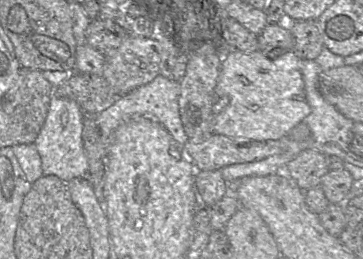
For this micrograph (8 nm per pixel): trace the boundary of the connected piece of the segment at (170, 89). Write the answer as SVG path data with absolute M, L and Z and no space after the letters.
M158 75L154 80L146 85L140 86L130 93L118 96L113 105L101 112L96 116L97 125L100 128L102 141L107 144L107 155L108 147L111 142L111 136L114 131L124 122L128 121L132 117L149 117L153 120L159 122L165 129L173 136L173 138L179 142L181 145L184 145L188 141L188 136L183 128L183 124L180 118L179 112L179 96L180 96L180 83L177 83L174 80L169 80L162 75Z

